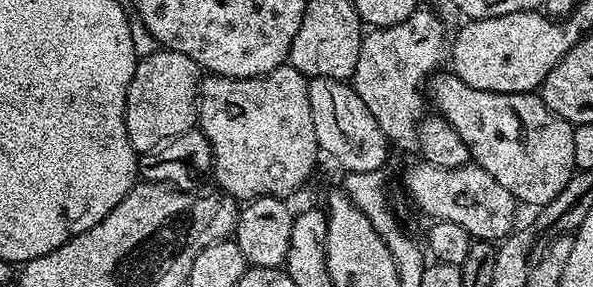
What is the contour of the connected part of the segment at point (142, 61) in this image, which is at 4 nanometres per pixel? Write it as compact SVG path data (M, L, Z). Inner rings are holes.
M167 48L145 54L136 63L124 101L124 126L132 149L151 152L161 144L193 129L198 122L198 99L202 81L201 67L190 56Z

